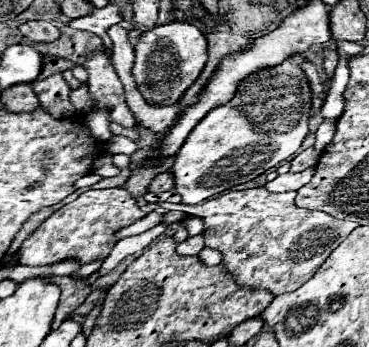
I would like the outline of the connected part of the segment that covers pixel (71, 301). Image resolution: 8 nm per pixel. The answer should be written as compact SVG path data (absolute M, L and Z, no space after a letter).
M56 277L54 283L58 283L62 289L62 297L52 321L52 329L58 329L60 323L86 301L86 297L92 291L92 285L86 279L74 279L74 277Z

